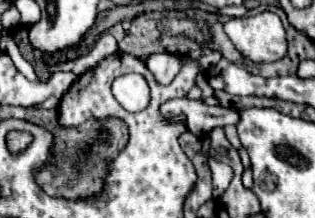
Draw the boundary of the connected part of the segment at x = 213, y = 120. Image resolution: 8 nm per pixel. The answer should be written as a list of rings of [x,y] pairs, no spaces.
[[[174,98],[160,104],[160,114],[164,114],[164,118],[178,116],[182,112],[188,116],[188,130],[200,138],[216,126],[228,126],[240,120],[236,110],[222,108],[222,106],[206,106],[202,100]]]

